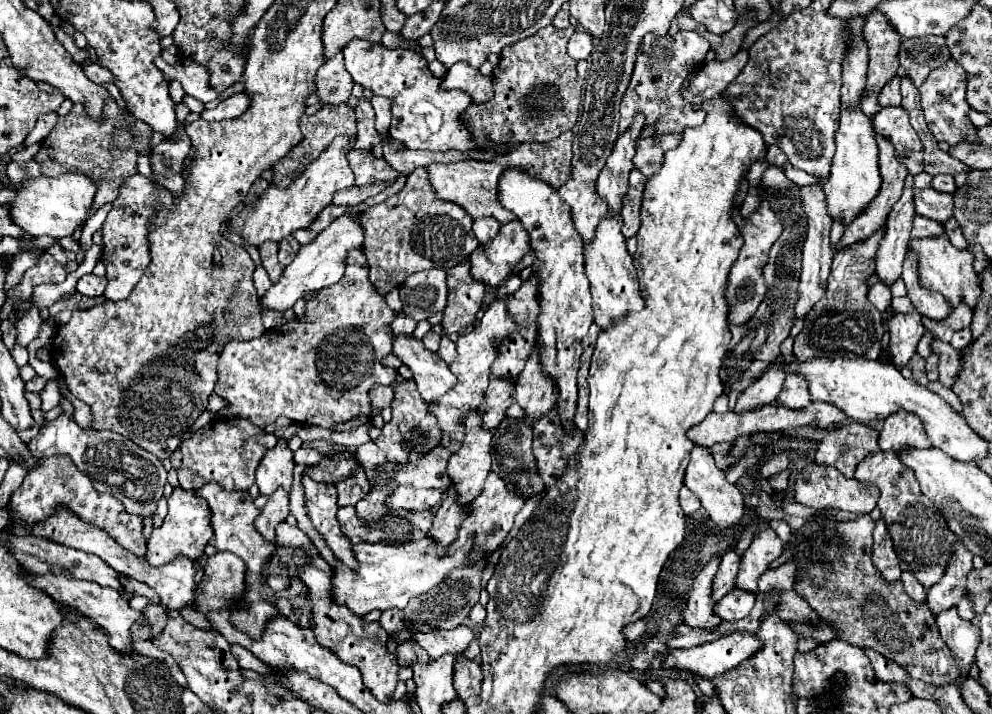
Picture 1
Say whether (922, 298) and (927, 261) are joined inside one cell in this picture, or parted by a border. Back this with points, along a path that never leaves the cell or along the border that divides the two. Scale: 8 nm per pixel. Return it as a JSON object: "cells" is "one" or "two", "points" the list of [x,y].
{"cells":"two","points":[[909,252],[915,253],[915,256],[917,256],[917,276],[920,285],[930,291],[941,293],[953,308]]}

